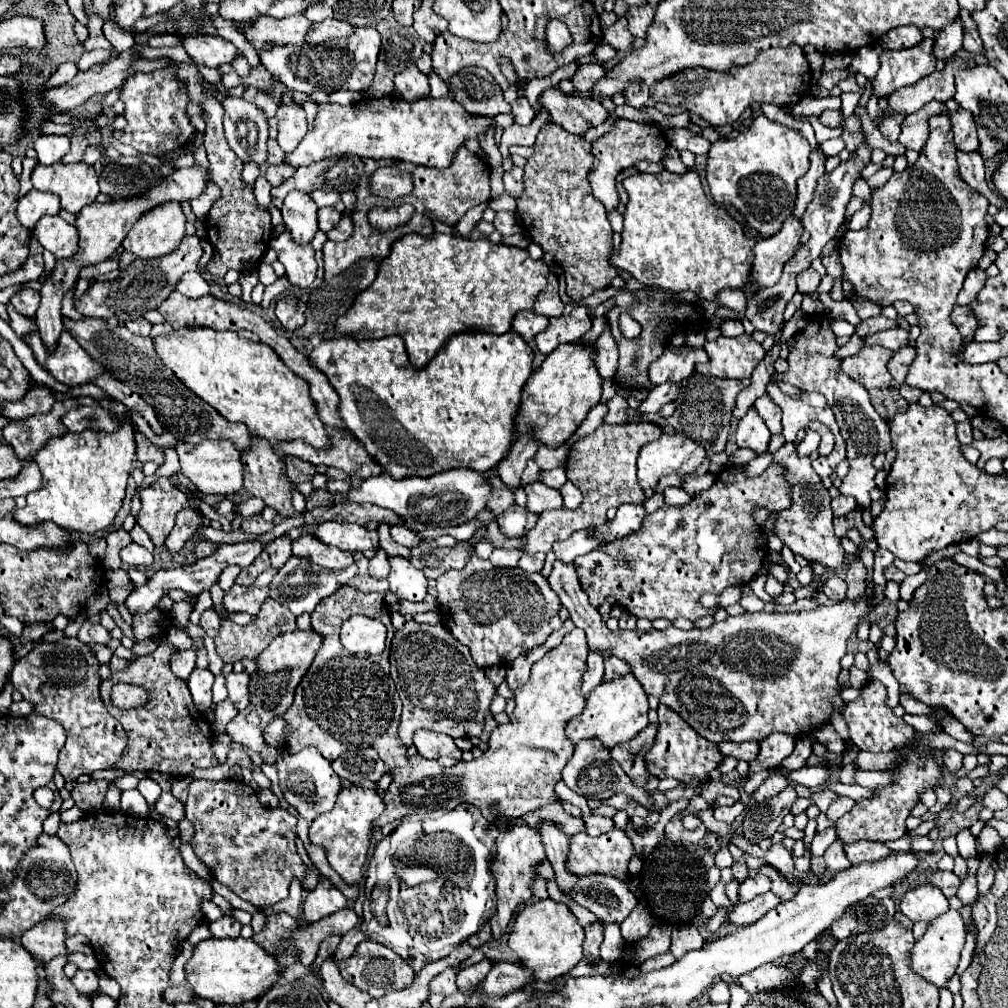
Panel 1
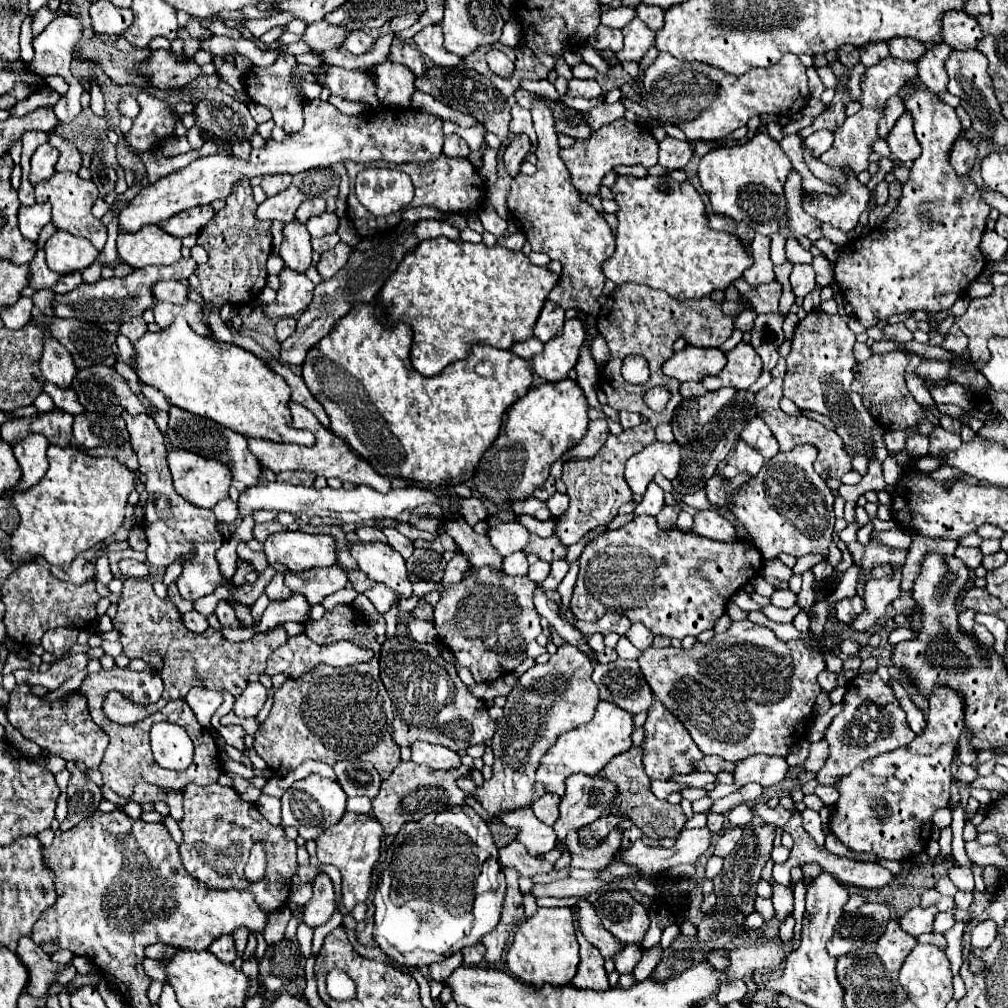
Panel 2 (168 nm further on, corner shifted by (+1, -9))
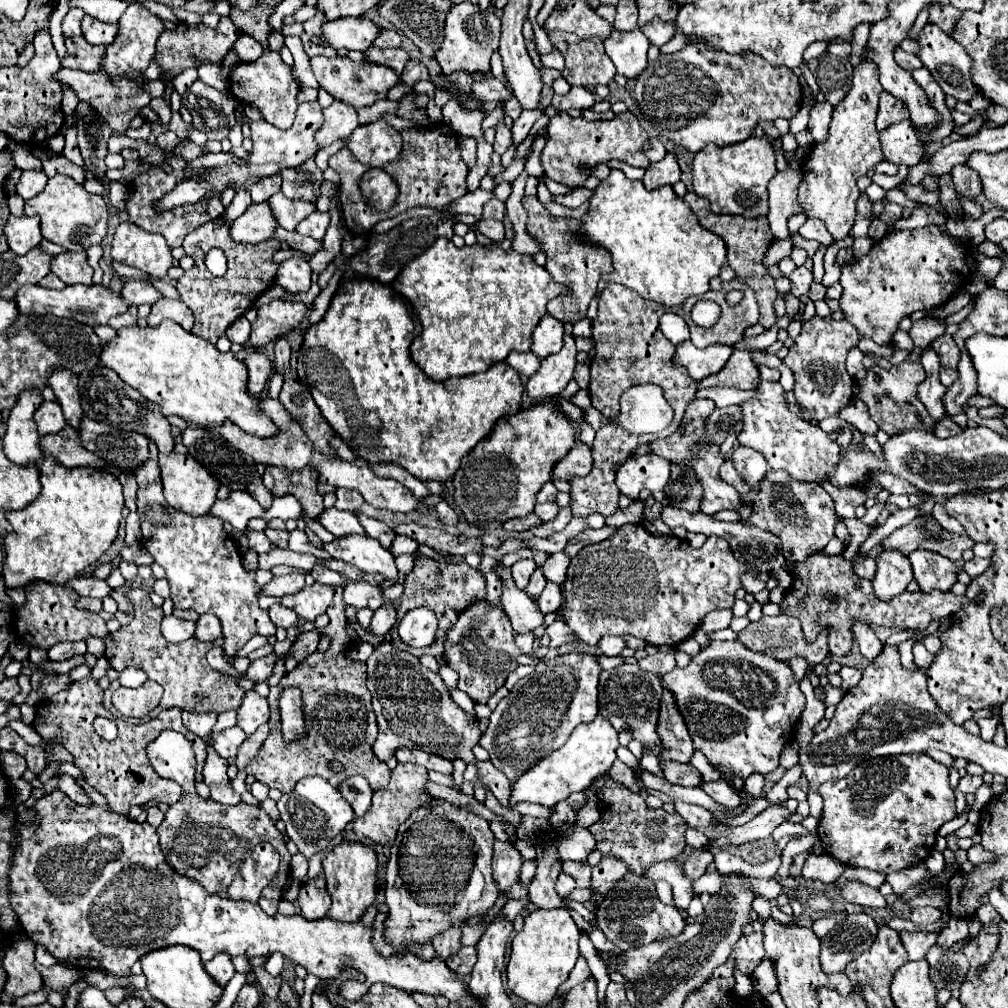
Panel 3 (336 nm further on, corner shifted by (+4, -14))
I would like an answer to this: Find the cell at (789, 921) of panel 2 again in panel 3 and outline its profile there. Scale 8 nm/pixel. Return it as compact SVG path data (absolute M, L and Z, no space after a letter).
M764 960L754 970L752 982L754 982L754 992L760 992L760 996L768 996L768 994L772 994L772 992L778 990L776 972L772 972L772 964L768 964L768 960Z

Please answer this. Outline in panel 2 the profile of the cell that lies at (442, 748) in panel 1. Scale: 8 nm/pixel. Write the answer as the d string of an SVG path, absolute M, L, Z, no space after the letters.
M413 743L411 745L411 759L415 763L429 765L433 769L455 769L461 765L461 757L443 745L431 745L431 743Z

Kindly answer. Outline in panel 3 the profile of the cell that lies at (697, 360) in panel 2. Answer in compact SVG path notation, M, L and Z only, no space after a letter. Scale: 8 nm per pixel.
M684 340L676 346L676 364L684 366L694 380L702 380L720 372L732 352L732 346L710 344L706 348L696 348L690 340Z

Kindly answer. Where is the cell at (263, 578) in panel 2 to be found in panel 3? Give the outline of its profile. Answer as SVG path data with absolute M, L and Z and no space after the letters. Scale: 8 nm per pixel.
M294 570L290 574L286 574L286 576L274 576L274 580L262 588L262 594L288 596L288 594L300 592L302 588L304 588L304 574Z

